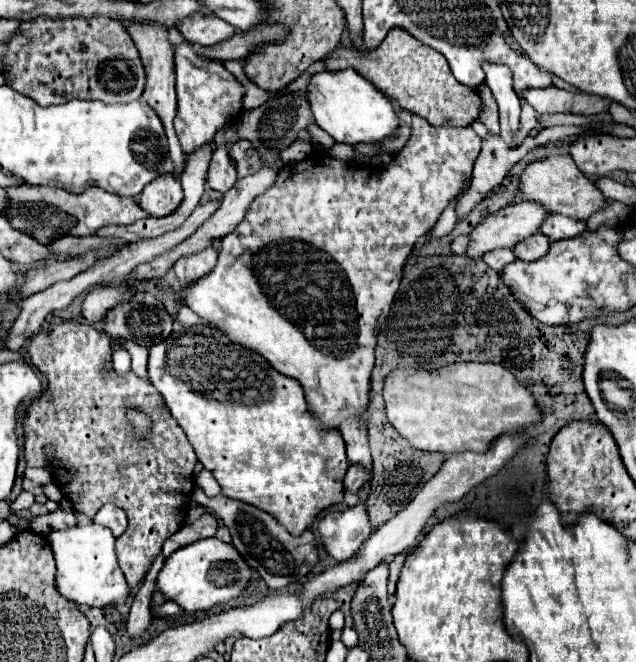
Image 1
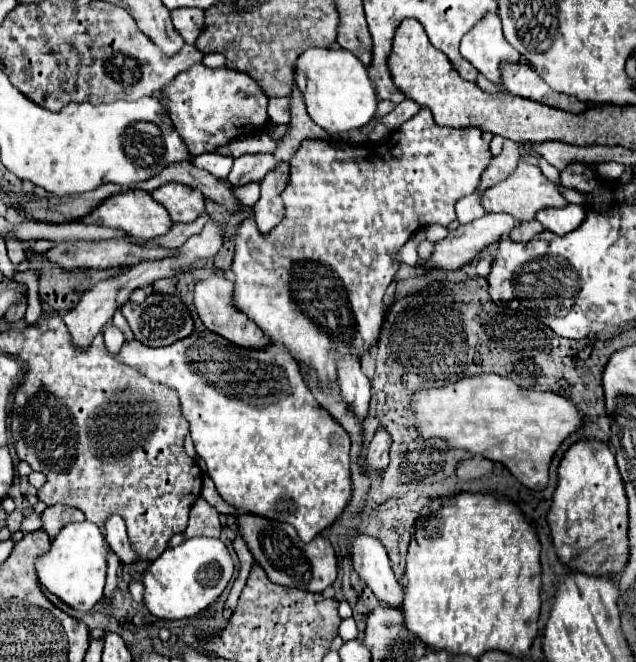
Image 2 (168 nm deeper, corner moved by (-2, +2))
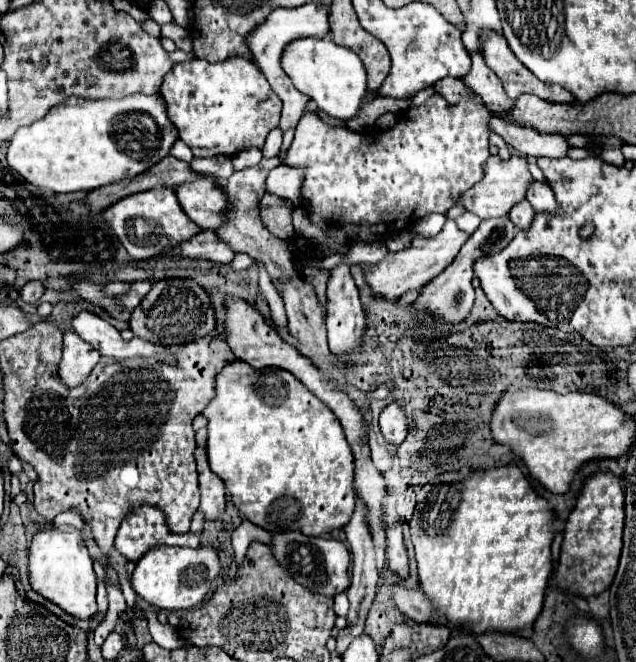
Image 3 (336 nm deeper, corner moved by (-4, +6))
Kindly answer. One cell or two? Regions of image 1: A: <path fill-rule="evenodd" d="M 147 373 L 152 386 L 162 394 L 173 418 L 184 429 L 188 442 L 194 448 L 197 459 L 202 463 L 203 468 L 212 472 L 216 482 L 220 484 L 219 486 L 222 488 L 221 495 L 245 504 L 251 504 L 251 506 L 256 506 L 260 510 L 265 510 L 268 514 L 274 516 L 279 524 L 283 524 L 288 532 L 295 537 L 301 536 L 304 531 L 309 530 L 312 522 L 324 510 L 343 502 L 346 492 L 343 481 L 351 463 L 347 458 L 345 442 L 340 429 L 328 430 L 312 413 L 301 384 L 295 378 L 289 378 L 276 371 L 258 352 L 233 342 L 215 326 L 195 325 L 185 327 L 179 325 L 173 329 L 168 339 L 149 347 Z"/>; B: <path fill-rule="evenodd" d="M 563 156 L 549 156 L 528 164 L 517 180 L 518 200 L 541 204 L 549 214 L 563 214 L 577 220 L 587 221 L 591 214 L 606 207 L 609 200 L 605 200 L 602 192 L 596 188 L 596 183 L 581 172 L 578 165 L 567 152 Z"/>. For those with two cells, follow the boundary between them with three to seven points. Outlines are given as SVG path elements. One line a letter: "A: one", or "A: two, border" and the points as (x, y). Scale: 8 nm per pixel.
A: one
B: one

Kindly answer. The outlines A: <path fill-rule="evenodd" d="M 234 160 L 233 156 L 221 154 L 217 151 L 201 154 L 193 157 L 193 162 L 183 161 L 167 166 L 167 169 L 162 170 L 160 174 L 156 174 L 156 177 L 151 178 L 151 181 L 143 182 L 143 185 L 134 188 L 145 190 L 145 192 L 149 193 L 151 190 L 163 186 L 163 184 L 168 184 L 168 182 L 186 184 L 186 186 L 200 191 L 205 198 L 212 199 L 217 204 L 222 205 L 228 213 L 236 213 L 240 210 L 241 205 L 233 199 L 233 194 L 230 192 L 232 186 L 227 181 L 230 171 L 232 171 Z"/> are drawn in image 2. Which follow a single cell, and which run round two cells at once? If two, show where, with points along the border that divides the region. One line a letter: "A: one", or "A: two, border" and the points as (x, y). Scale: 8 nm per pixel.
A: two, border (193, 162), (197, 167), (209, 171), (217, 179), (226, 181)

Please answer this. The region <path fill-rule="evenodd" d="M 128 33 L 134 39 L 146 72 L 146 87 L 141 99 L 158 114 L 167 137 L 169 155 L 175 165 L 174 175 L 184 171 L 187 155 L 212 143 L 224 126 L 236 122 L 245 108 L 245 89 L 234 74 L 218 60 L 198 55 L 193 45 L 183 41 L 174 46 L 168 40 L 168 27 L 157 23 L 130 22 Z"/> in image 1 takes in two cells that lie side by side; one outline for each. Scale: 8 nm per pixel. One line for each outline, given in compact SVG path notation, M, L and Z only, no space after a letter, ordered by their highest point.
M130 22L127 29L138 48L146 72L146 87L141 99L153 108L162 121L167 137L169 155L175 165L174 175L179 176L184 171L187 155L182 150L173 125L177 114L177 92L175 87L175 46L168 40L169 28L157 23Z
M185 41L175 46L177 114L173 125L186 155L205 144L212 143L220 129L236 122L245 110L243 107L245 89L242 83L223 67L222 62L203 58L193 50L193 47Z

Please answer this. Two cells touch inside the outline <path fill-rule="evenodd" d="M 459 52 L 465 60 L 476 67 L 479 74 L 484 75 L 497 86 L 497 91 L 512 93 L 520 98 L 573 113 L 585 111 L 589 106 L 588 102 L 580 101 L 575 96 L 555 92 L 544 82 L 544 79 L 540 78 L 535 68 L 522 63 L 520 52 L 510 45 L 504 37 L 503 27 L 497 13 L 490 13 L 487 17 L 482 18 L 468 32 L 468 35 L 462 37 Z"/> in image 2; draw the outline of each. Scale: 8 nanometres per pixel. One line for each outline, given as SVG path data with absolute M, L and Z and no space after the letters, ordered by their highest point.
M490 13L462 37L459 52L475 66L479 74L497 86L497 91L507 92L501 80L501 66L522 62L520 52L508 43L497 13Z
M524 63L504 64L501 66L502 82L506 91L520 98L546 104L567 112L580 113L589 106L588 102L580 101L575 96L552 90L544 79L540 78L535 68Z

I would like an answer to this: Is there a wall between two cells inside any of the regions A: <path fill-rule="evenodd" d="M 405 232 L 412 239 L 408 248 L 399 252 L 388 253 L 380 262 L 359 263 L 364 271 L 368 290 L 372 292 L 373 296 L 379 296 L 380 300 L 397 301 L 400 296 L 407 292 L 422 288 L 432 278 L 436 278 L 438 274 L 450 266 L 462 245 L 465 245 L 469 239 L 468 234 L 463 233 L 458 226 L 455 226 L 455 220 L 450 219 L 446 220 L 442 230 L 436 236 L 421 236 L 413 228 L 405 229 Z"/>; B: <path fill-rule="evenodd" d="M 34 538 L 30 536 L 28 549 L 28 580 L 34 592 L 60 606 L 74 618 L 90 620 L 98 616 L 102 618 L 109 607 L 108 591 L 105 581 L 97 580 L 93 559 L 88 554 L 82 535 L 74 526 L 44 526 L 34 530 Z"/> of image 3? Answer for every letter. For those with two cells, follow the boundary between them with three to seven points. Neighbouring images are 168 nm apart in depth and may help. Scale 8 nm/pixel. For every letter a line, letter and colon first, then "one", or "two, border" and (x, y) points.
A: one
B: two, border (99, 581), (96, 584), (97, 615)

